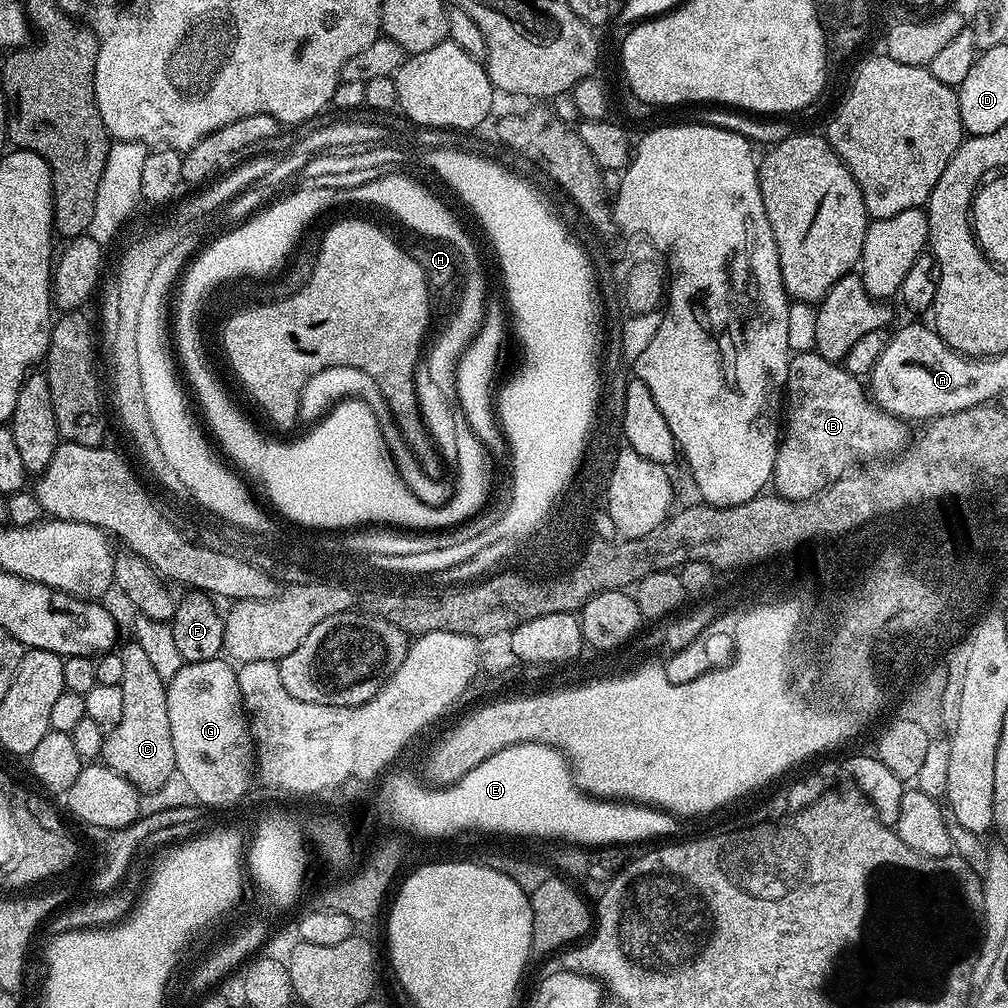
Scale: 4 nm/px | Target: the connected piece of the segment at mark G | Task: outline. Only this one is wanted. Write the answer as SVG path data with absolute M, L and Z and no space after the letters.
M227 659L185 664L174 678L166 681L166 706L170 714L170 738L174 738L176 776L184 779L197 805L224 808L236 804L254 784L254 741L250 721L244 710L244 699L238 690L236 668Z

